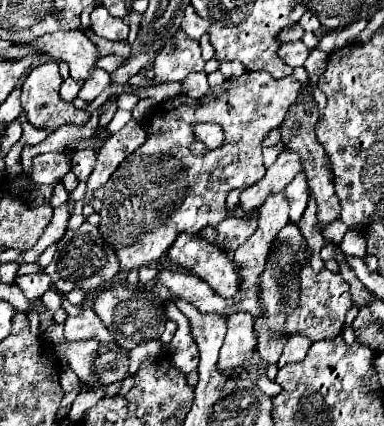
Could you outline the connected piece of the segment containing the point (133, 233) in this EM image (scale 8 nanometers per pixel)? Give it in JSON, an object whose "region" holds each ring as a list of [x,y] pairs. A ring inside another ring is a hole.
{"region":[[[245,72],[239,78],[227,80],[223,86],[209,88],[209,92],[203,98],[191,98],[185,94],[175,96],[173,100],[167,100],[165,106],[161,106],[155,116],[147,122],[147,138],[145,142],[129,154],[119,168],[113,172],[109,182],[103,186],[103,206],[99,210],[101,222],[99,230],[117,252],[121,270],[131,270],[139,266],[147,266],[161,258],[165,250],[173,244],[175,236],[181,232],[199,234],[205,226],[211,226],[215,222],[221,222],[225,218],[225,198],[231,188],[245,190],[247,186],[253,186],[257,180],[263,178],[265,166],[261,156],[261,140],[269,134],[271,128],[279,128],[279,124],[285,120],[285,114],[289,106],[297,100],[299,94],[299,80],[295,76],[287,76],[281,80],[273,80],[267,72]],[[197,122],[221,122],[225,140],[221,146],[195,156],[189,146],[195,142],[193,124]]]}

